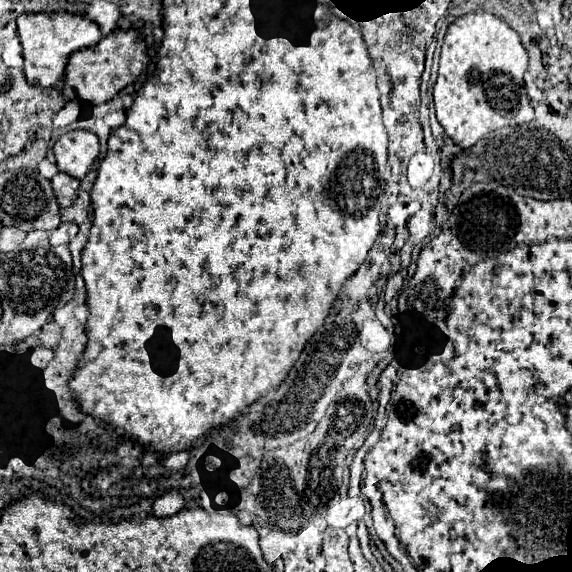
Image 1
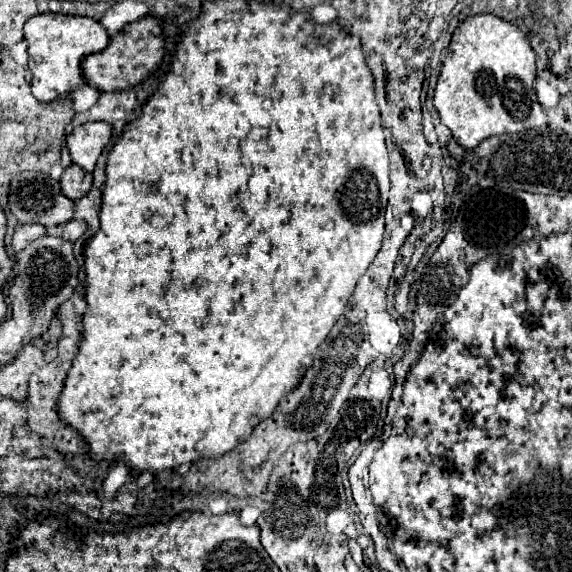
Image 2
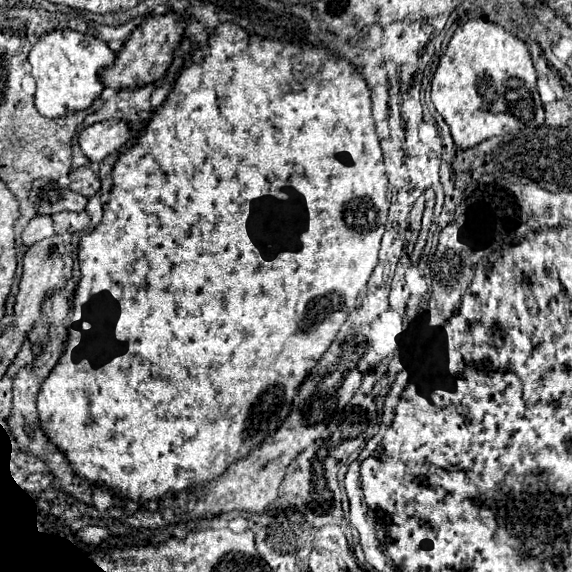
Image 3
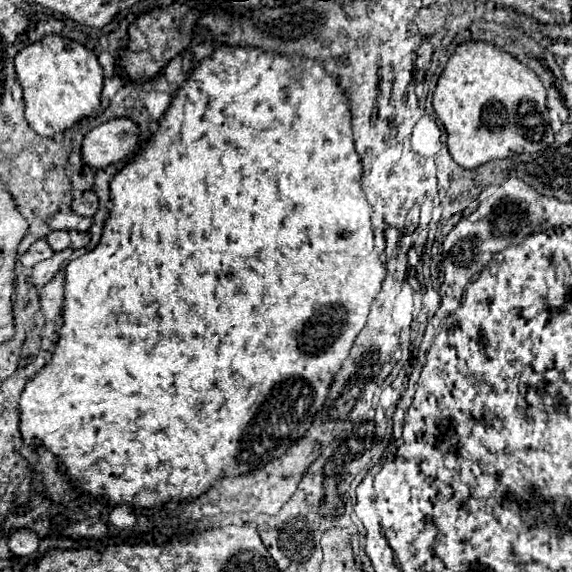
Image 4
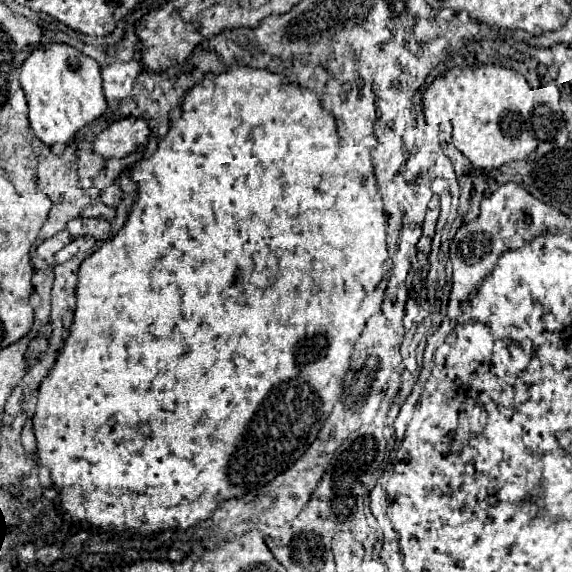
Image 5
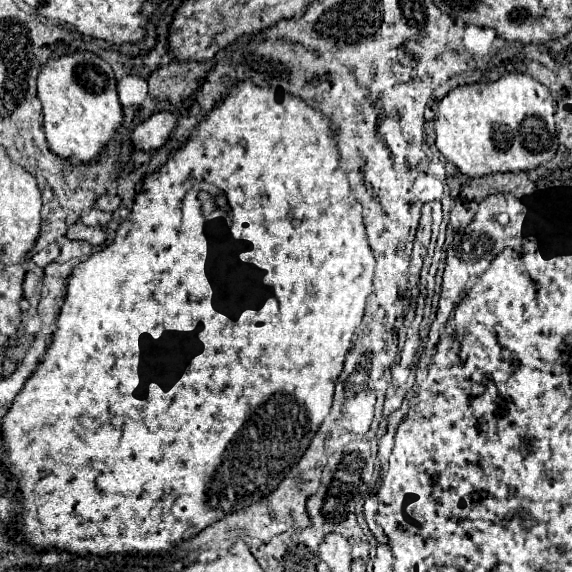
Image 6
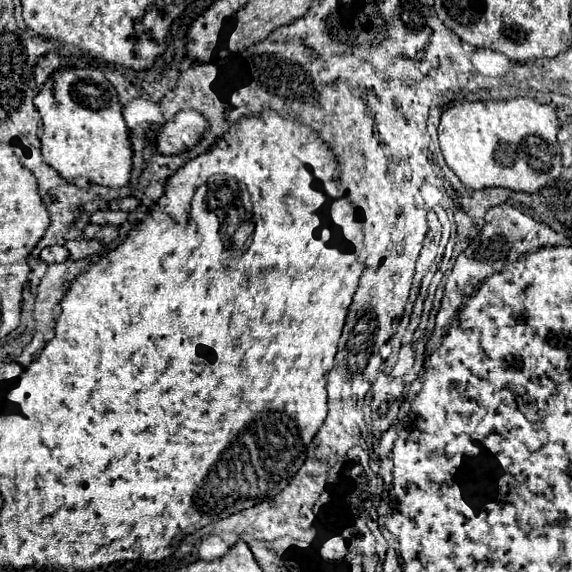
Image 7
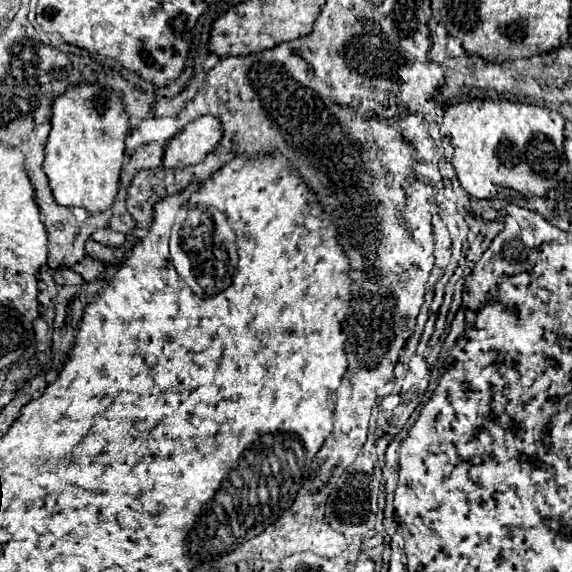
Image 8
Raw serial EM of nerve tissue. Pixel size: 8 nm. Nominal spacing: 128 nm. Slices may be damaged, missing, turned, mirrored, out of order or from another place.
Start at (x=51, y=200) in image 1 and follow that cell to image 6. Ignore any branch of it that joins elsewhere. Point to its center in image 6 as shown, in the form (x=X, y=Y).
(x=94, y=218)

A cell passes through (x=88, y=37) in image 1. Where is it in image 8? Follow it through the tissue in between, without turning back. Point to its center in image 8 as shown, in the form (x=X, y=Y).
(x=83, y=157)

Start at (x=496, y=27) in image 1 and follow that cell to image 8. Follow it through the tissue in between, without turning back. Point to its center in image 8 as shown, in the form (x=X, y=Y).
(x=523, y=147)

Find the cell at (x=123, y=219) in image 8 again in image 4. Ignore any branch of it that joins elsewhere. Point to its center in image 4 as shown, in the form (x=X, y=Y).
(x=88, y=204)

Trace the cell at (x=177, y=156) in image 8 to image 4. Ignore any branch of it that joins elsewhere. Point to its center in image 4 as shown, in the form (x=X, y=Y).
(x=112, y=142)

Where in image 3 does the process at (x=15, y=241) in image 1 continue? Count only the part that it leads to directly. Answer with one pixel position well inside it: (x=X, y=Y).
(x=41, y=227)

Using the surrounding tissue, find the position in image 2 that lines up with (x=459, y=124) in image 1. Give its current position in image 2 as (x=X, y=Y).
(x=465, y=118)

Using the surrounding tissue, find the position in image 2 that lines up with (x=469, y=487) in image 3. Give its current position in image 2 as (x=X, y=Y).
(x=476, y=487)

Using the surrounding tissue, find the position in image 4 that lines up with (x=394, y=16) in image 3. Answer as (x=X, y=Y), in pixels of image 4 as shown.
(x=390, y=8)

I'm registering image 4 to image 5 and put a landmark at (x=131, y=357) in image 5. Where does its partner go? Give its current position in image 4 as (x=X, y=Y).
(x=112, y=364)

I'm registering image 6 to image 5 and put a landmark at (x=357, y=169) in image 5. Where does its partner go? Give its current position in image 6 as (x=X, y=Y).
(x=345, y=172)

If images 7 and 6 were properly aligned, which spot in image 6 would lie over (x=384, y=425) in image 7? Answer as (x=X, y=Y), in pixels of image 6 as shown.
(x=389, y=424)

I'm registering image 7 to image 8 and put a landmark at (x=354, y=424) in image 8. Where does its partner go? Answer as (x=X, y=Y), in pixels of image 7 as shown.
(x=347, y=424)

